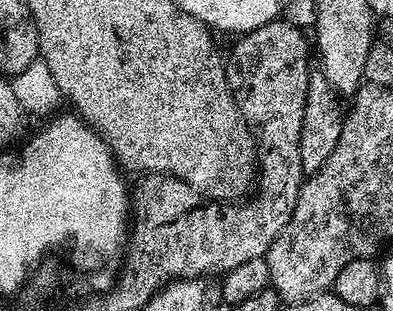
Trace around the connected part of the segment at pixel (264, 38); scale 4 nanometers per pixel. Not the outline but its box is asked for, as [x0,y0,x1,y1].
[214,22,310,273]

